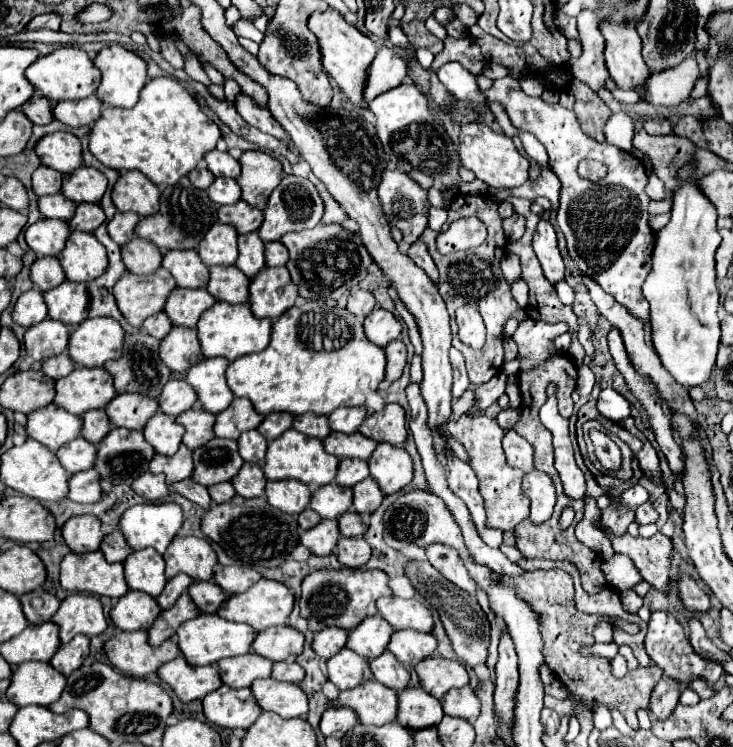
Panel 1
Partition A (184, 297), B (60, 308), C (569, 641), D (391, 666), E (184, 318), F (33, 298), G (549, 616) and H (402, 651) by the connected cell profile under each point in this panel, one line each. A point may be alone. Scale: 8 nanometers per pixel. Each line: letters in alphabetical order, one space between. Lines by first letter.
A E
B
C G
D
F
H

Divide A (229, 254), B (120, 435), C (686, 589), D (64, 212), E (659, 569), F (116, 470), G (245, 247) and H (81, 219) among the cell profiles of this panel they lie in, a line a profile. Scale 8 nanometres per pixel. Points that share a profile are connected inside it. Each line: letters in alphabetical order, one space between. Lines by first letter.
A
B F
C
D
E
G
H

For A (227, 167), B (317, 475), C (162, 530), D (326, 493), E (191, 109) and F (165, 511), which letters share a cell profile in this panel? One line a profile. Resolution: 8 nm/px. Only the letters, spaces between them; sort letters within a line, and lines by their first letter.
A
B
C F
D
E

